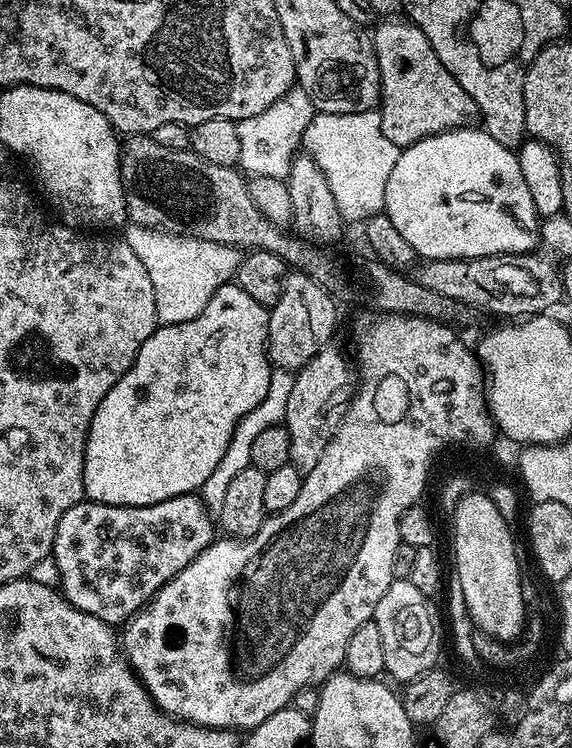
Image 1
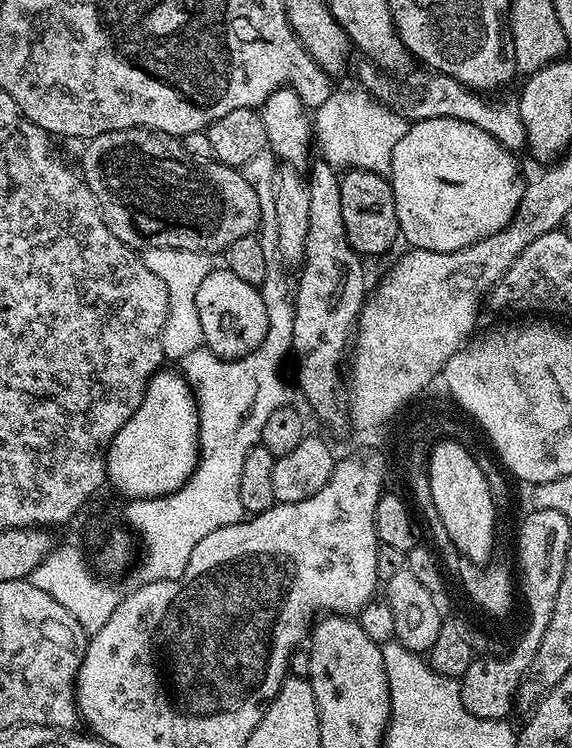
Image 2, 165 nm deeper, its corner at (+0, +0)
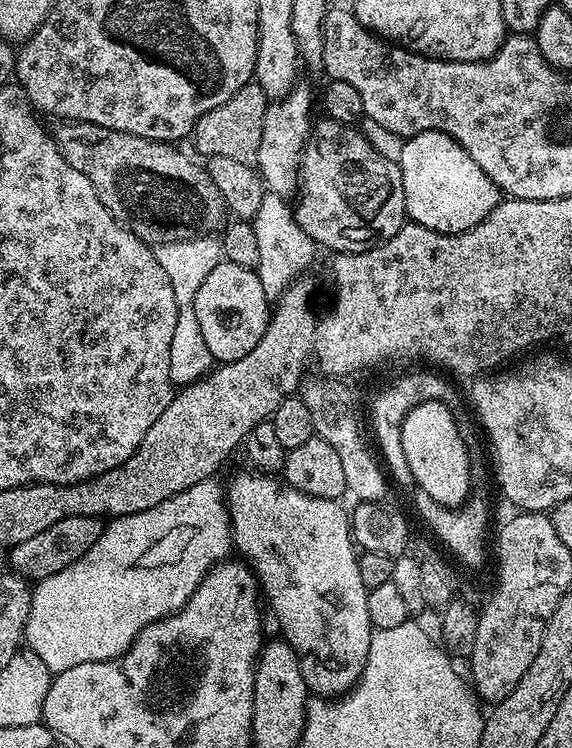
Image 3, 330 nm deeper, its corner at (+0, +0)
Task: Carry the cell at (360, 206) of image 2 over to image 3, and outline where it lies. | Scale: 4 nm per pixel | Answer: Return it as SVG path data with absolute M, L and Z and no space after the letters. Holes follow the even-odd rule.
M321 118L320 121L311 125L308 133L308 143L304 145L304 152L300 156L300 178L298 181L298 191L294 196L294 215L298 226L302 228L308 237L321 249L329 248L329 253L339 254L342 252L361 252L381 240L389 240L394 234L398 234L398 230L406 223L406 213L404 211L404 191L402 190L402 174L400 173L400 165L395 160L386 158L382 154L378 154L378 150L374 150L372 143L364 137L359 127L343 124L337 120L329 120Z

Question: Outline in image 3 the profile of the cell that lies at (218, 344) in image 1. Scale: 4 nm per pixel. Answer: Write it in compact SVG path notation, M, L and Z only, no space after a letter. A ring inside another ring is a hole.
M224 260L198 286L198 294L194 294L194 314L198 318L198 326L202 326L202 338L206 338L206 346L210 346L213 361L229 364L242 354L250 354L254 346L266 334L266 326L270 315L270 298L266 290L262 290L262 282L255 268L238 266L234 262Z

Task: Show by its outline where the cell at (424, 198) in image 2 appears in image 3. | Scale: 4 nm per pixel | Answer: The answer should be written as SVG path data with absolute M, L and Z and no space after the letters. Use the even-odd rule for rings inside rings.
M426 130L407 137L398 161L402 174L404 211L414 224L442 234L458 234L478 226L502 199L496 184L482 174L482 168L458 142L441 132Z

